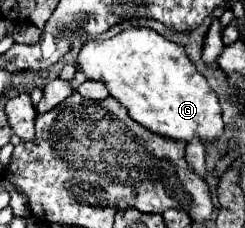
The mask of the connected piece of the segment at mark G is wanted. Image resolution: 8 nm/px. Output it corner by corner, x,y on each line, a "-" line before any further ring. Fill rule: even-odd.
128,27
128,29
120,31
118,35
104,39
104,41
88,39
78,53
76,69
82,71
86,75
86,79
104,81
110,95
128,109
128,115
156,135
186,141
186,143
190,143
194,139
194,135
198,135
202,145
206,145
206,147
216,143
218,137
224,135
224,121
222,121
222,109
220,109
218,95
208,85
206,77
202,73
198,73
198,69
188,59
184,49
180,45
168,41
154,29

